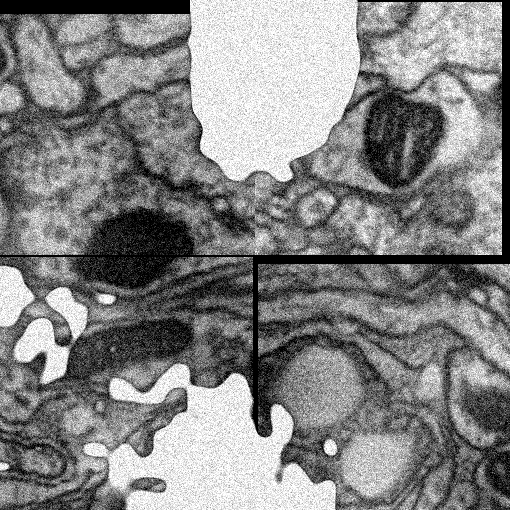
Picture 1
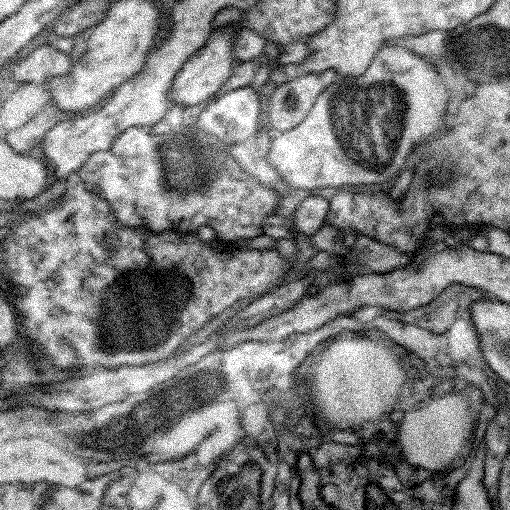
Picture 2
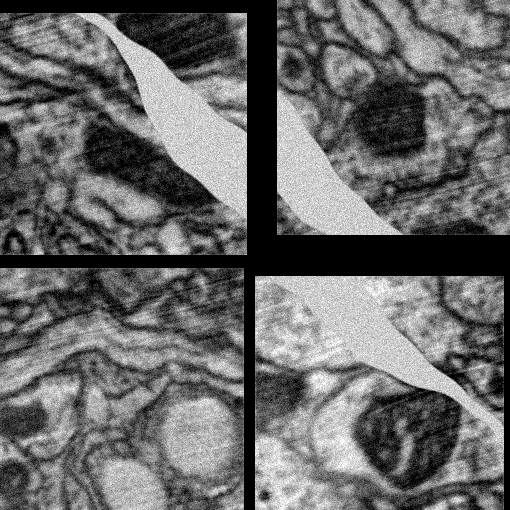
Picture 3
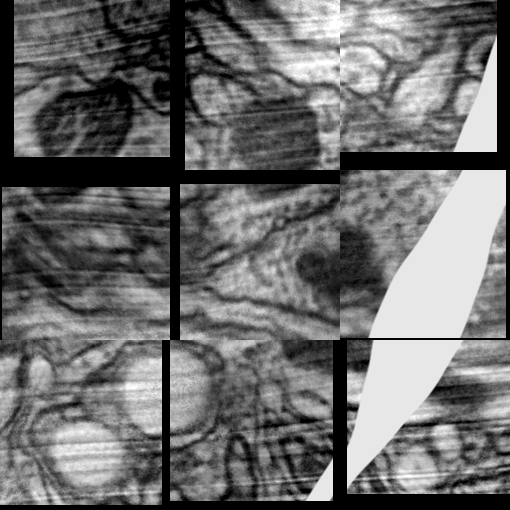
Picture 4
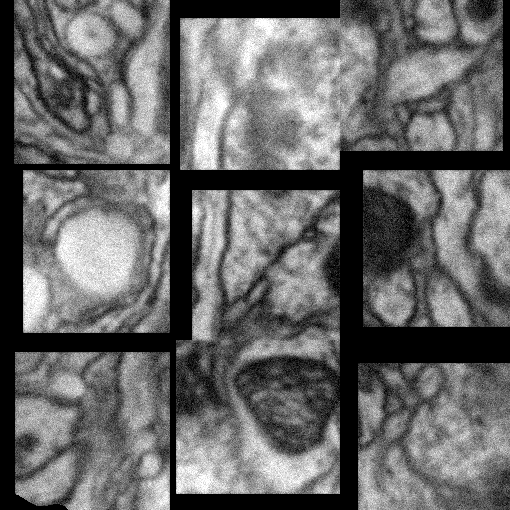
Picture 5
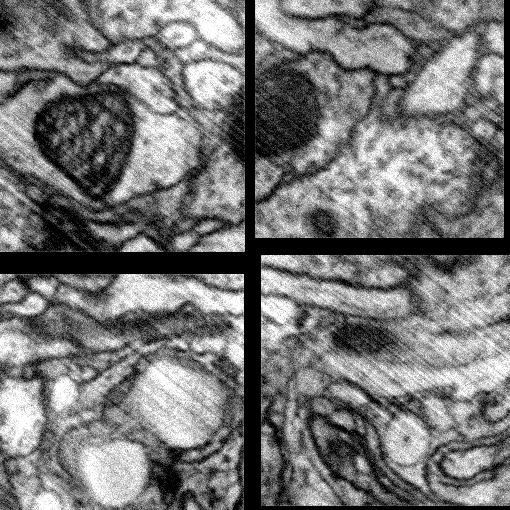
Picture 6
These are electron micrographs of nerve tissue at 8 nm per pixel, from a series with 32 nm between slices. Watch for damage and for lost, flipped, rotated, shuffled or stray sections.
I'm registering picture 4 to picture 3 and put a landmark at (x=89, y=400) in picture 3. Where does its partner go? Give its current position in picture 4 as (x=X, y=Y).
(x=34, y=369)

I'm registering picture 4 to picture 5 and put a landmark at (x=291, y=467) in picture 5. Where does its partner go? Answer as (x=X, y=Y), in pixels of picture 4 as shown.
(x=24, y=109)

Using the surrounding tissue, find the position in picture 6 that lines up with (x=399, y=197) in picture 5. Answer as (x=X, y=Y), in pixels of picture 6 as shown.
(x=316, y=92)

